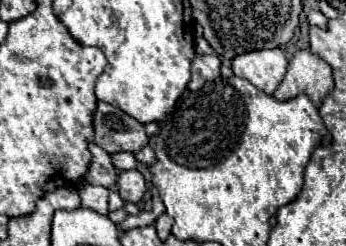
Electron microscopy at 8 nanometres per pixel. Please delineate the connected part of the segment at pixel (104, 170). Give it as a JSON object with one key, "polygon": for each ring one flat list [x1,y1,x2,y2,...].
{"polygon":[[94,142,88,144,88,150,92,150,92,162,78,186,82,188,86,184,94,184,94,186,104,186,104,188,114,188,118,174,110,162,110,154,104,152,100,146,96,146]]}

